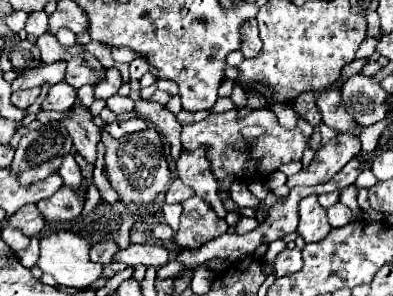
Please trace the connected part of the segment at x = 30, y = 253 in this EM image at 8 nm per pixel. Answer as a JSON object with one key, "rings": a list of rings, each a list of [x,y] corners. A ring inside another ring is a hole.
{"rings":[[[34,236],[30,238],[28,248],[24,248],[22,252],[18,252],[18,258],[20,258],[20,262],[22,262],[26,268],[36,266],[36,258],[38,258],[38,242],[34,242]]]}

